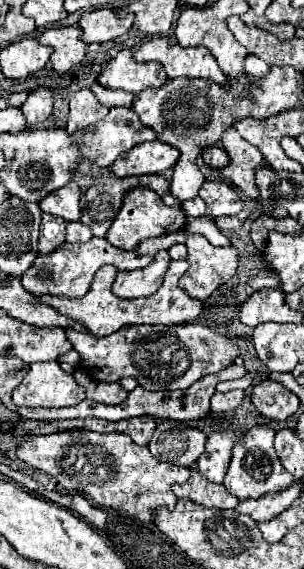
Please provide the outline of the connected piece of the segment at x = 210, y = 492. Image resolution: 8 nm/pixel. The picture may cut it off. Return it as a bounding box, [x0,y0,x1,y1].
[174,466,240,508]

